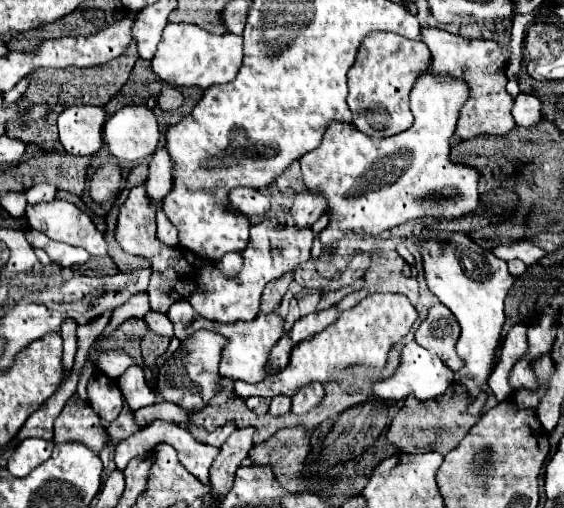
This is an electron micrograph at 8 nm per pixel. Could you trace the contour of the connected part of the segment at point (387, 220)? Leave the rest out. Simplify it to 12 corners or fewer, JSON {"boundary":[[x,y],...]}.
{"boundary":[[421,74],[409,130],[331,122],[301,156],[323,246],[485,212],[449,156],[467,84]]}

